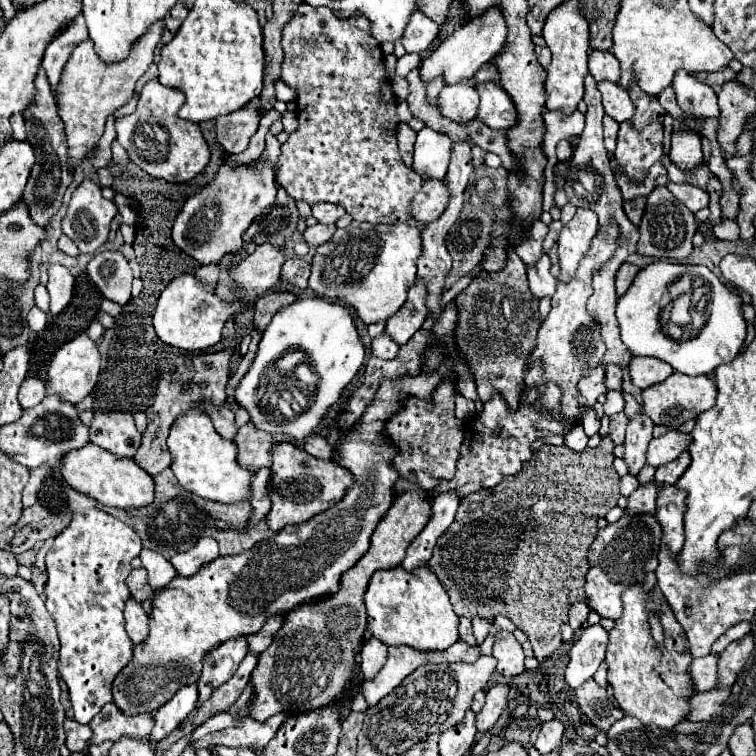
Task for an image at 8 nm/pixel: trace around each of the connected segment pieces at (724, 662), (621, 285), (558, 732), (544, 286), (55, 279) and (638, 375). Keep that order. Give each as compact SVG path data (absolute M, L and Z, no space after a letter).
M747 633L745 637L733 641L719 657L719 683L717 687L731 687L737 679L737 675L743 671L751 651L755 647L755 641L751 637L751 633Z
M623 263L619 267L619 271L617 271L617 295L623 295L629 289L629 285L637 273L639 273L639 267L631 265L631 263Z
M553 719L553 721L547 721L547 723L543 723L541 725L541 731L539 731L539 735L537 735L537 741L535 741L535 749L541 753L541 755L545 755L545 753L551 753L557 745L559 745L559 741L561 741L561 737L563 737L563 723L559 721L559 719Z
M543 253L543 257L537 261L537 265L533 265L527 275L529 275L529 287L535 293L537 299L545 297L545 295L553 295L555 287L557 287L557 279L549 273L551 267L551 259L547 253Z
M63 265L49 267L49 283L47 291L51 297L51 315L59 315L71 301L73 295L73 275Z
M633 357L629 365L629 373L631 373L631 381L639 389L647 389L655 383L665 381L673 373L673 369L671 365L655 357Z

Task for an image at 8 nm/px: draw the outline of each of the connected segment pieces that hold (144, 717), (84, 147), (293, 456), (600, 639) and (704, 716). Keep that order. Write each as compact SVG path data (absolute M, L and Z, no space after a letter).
M115 703L103 705L99 715L91 719L91 729L93 737L89 745L103 743L103 741L117 741L119 737L135 737L135 739L147 739L151 729L153 729L153 717L151 713L141 713L141 715L125 715L117 709Z
M157 21L147 29L135 45L131 45L131 53L127 59L117 61L115 65L103 65L99 61L99 55L95 53L95 47L91 45L91 39L83 41L83 45L77 45L75 51L71 53L63 75L59 83L59 95L55 97L57 107L59 107L59 117L65 123L65 135L67 135L67 147L69 147L69 159L71 159L71 169L77 169L79 161L89 155L89 151L97 145L99 137L103 135L105 121L111 113L115 113L121 105L127 103L127 99L135 91L137 79L149 69L153 63L153 51L157 43L161 41L161 35L165 31L165 21Z
M277 443L273 447L273 465L271 465L271 511L267 513L267 527L271 529L283 529L285 525L297 525L303 521L309 521L313 515L319 515L347 493L353 485L353 475L337 465L333 459L319 461L317 457L311 457L301 447L293 443Z
M591 625L581 631L581 635L573 641L569 651L569 665L565 669L565 681L569 687L577 689L587 679L593 677L597 667L605 659L605 645L607 645L609 631L601 625Z
M717 687L697 693L691 699L689 719L691 721L707 721L707 719L715 717L721 711L727 697L729 697L729 689L717 689Z

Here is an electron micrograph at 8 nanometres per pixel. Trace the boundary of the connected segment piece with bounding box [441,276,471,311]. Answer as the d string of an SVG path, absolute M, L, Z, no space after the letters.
M464 276L460 278L449 290L447 290L441 299L441 310L444 311L446 305L453 299L457 297L457 295L466 289L467 285L471 282L470 276Z

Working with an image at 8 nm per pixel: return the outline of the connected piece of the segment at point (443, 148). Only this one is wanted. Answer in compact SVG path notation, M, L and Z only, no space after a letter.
M423 127L417 133L413 169L417 173L425 173L431 179L443 179L449 167L451 139L447 133L439 133L435 129Z

